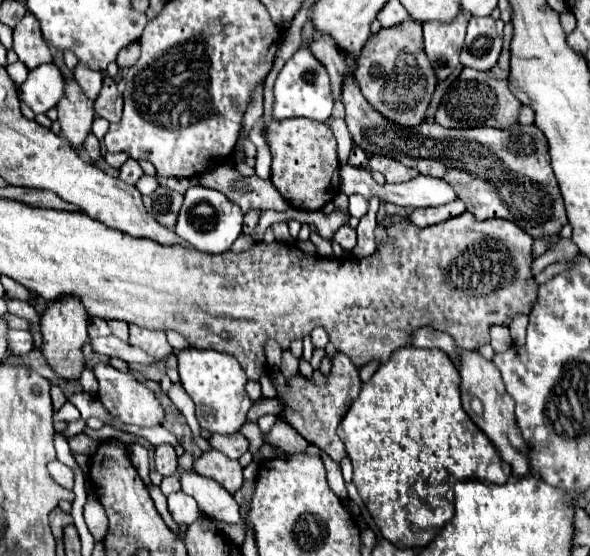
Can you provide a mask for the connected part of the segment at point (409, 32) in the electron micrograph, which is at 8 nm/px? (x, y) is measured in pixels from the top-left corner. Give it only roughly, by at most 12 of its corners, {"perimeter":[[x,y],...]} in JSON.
{"perimeter":[[422,24],[372,34],[356,84],[390,122],[418,126],[438,80]]}

